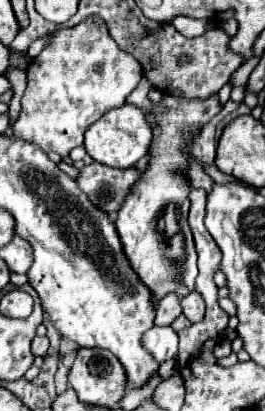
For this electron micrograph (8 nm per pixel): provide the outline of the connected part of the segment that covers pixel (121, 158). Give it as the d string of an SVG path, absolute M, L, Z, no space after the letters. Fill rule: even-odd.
M130 104L106 112L84 134L86 152L96 162L100 162L104 166L112 166L112 168L130 168L130 166L134 166L148 152L150 142L152 142L152 128L146 122L144 112L136 106L130 106Z

